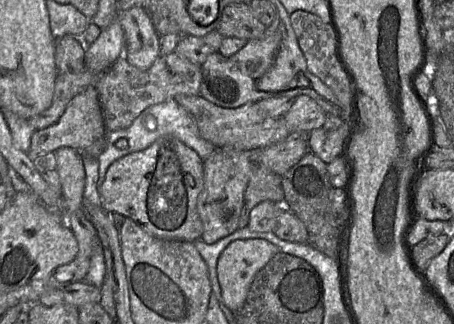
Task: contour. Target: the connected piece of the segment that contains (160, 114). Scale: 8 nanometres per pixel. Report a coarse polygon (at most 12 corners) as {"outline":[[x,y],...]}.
{"outline":[[174,99],[147,107],[106,131],[97,188],[109,165],[172,135],[205,160],[216,148]]}

